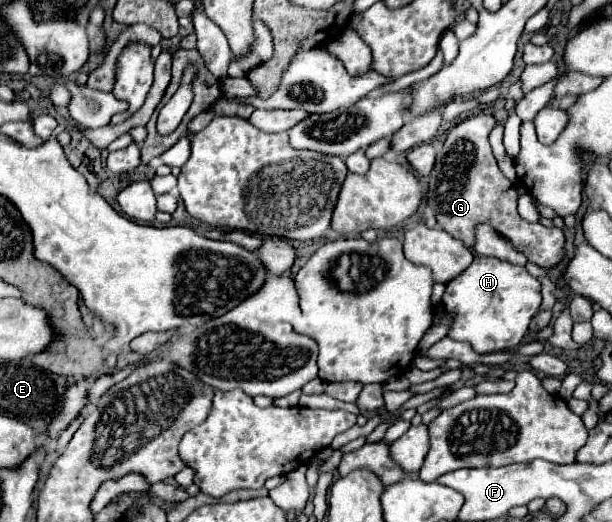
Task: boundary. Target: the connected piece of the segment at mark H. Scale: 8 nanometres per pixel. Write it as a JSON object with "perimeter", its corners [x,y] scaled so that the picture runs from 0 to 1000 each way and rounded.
{"perimeter":[[[776,490],[770,510],[730,544],[724,586],[730,598],[743,598],[734,648],[766,655],[779,678],[799,678],[783,670],[838,670],[851,659],[871,602],[884,586],[884,544],[858,510],[832,506],[815,494]]]}

